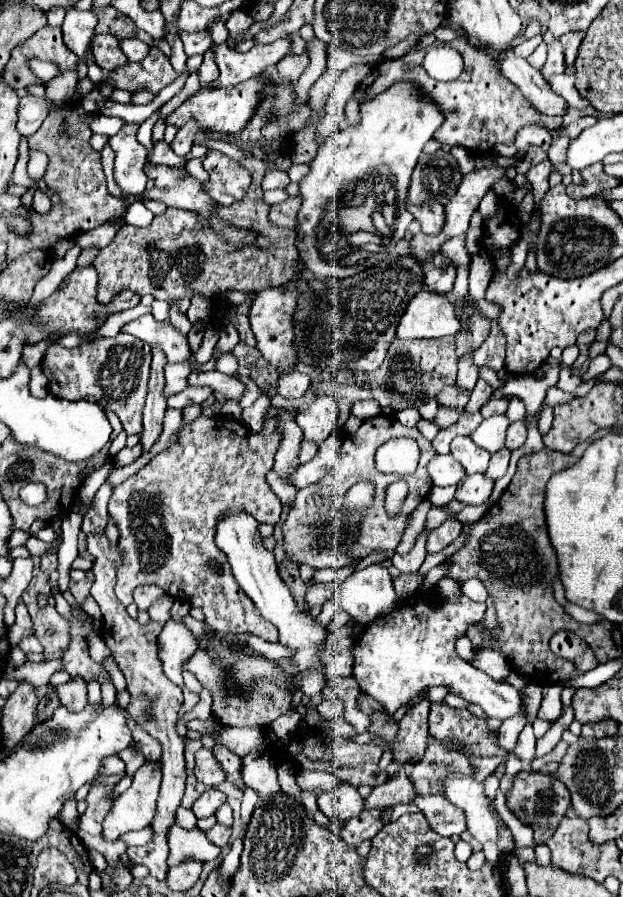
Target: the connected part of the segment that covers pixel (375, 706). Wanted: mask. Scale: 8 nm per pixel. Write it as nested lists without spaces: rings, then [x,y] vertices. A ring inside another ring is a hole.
[[[361,693],[357,699],[359,708],[361,708],[361,711],[367,716],[369,716],[371,712],[375,712],[375,710],[385,710],[375,699],[366,694]]]

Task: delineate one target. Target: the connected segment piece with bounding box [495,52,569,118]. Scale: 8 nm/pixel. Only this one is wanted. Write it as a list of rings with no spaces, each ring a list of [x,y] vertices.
[[[507,52],[505,56],[495,56],[495,60],[499,62],[501,74],[521,88],[533,110],[545,116],[567,116],[569,104],[551,90],[549,82],[527,60],[515,60],[513,52]]]

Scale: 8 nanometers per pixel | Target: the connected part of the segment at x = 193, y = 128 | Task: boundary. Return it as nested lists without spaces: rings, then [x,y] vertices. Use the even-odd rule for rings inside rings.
[[[185,124],[185,128],[179,128],[175,142],[173,142],[173,150],[177,156],[187,156],[191,152],[193,140],[197,136],[197,124]]]

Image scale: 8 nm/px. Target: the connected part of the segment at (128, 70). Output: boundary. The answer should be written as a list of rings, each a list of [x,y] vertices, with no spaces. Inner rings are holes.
[[[149,52],[149,56],[143,62],[129,62],[115,72],[109,74],[109,82],[115,88],[125,88],[129,92],[137,90],[151,90],[153,94],[159,94],[161,88],[165,88],[169,82],[177,78],[169,58],[163,52]]]

